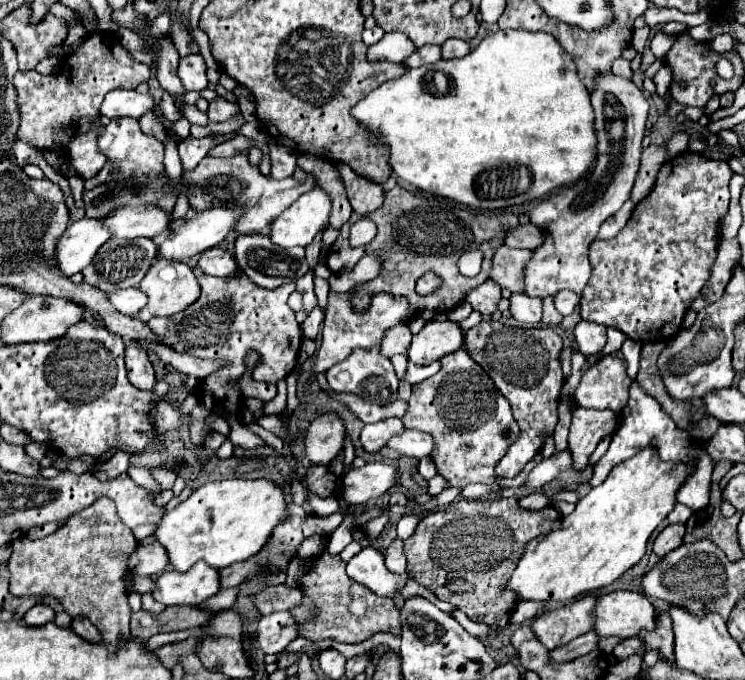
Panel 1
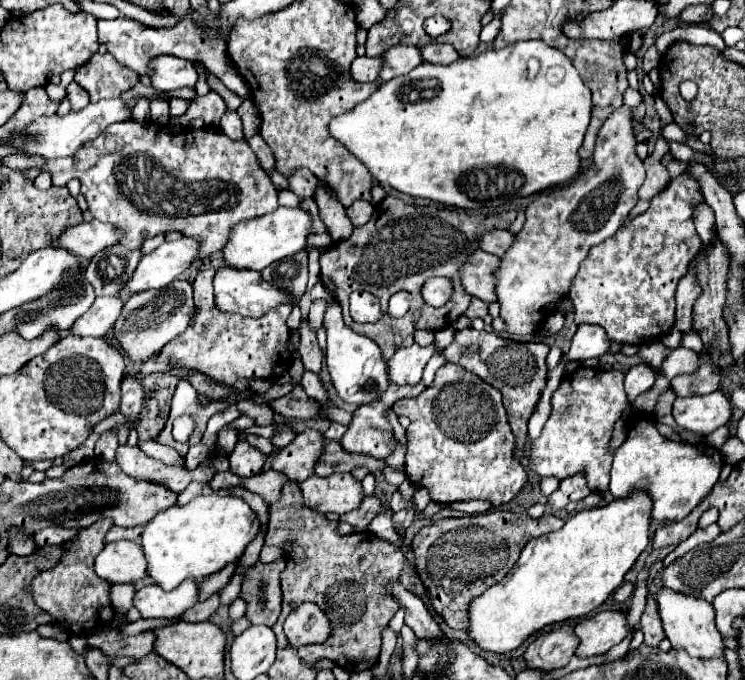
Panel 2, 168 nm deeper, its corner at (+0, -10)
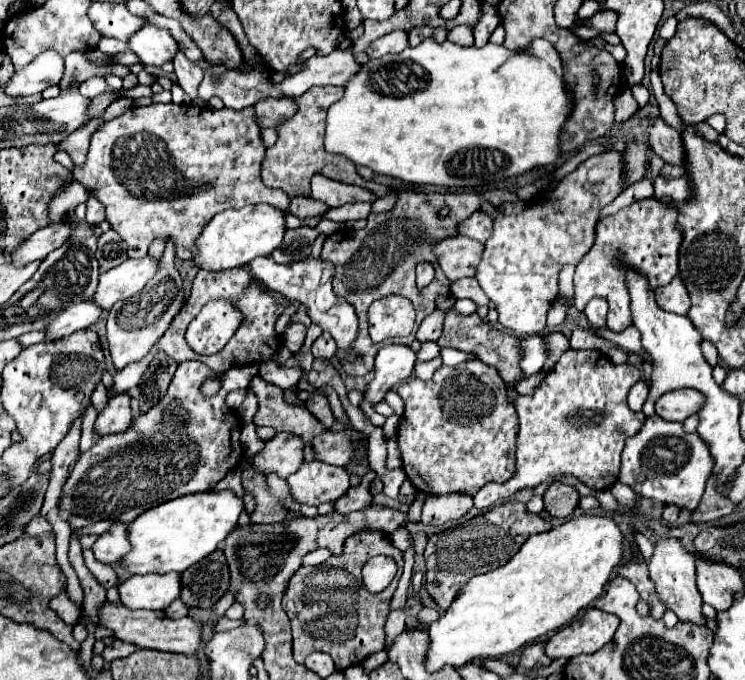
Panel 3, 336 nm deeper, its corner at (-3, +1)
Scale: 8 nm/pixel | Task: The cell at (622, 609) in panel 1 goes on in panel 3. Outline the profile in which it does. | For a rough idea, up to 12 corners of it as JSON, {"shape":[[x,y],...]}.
{"shape":[[591,607],[549,637],[551,659],[595,653],[617,615]]}

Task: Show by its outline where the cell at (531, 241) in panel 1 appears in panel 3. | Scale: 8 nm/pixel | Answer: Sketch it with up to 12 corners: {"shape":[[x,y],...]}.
{"shape":[[475,211],[459,233],[485,243],[493,233],[493,219]]}

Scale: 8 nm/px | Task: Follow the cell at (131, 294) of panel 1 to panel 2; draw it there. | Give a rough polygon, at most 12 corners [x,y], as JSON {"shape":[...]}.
{"shape":[[96,298],[72,324],[74,336],[104,336],[118,320],[124,300]]}

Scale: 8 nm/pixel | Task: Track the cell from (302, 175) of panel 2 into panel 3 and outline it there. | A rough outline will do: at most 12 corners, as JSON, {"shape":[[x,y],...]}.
{"shape":[[323,177],[311,179],[311,199],[329,207],[375,201],[357,185]]}

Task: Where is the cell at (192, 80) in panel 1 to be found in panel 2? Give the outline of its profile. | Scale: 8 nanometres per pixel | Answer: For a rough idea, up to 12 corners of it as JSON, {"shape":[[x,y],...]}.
{"shape":[[156,56],[152,86],[160,92],[194,86],[198,72],[190,60]]}

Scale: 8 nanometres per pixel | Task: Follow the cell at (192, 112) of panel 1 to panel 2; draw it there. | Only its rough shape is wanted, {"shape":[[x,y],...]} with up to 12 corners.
{"shape":[[150,100],[152,122],[168,122],[168,102]]}

